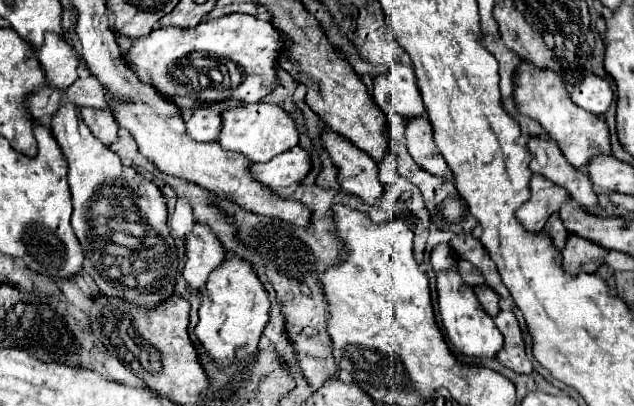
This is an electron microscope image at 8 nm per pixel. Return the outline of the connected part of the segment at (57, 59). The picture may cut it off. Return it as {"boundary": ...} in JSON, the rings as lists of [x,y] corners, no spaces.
{"boundary":[[[46,32],[44,42],[36,54],[46,72],[48,86],[56,90],[66,90],[78,80],[80,56],[64,34]]]}

